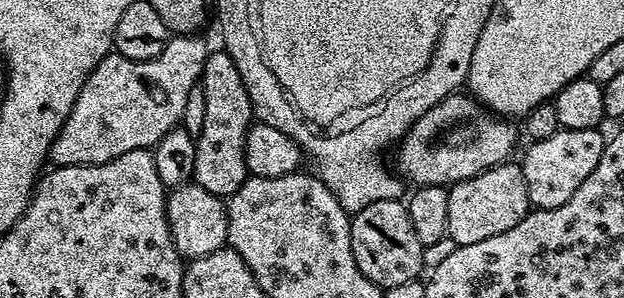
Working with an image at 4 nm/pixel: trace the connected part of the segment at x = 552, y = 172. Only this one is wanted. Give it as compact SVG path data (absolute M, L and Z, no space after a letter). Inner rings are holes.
M559 128L555 135L550 135L548 139L539 139L528 146L529 150L519 158L519 164L533 209L563 207L563 203L567 203L567 199L571 199L571 195L579 191L583 179L587 179L587 175L595 171L599 155L603 155L605 150L607 137L601 132L600 128L583 131Z

